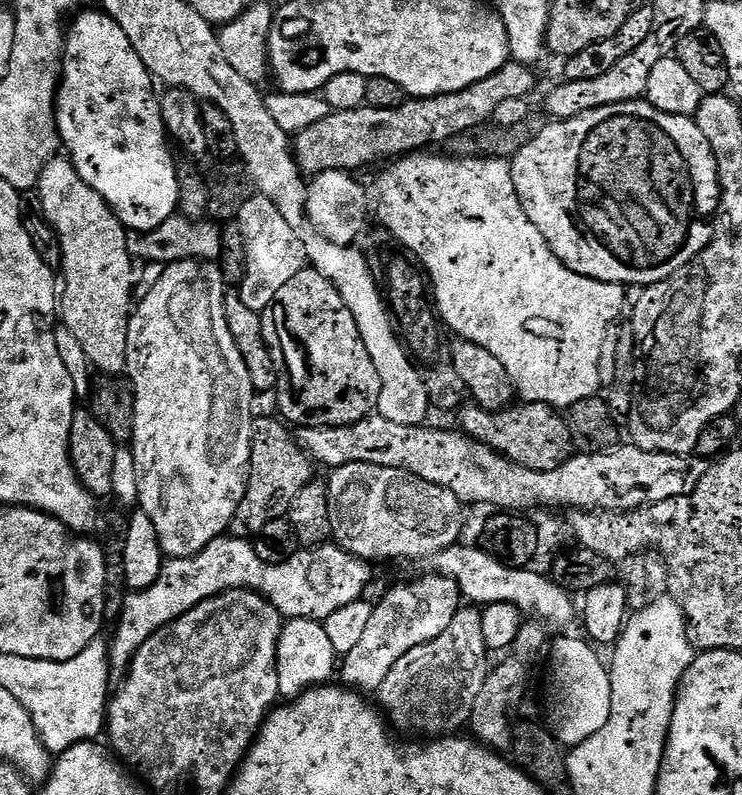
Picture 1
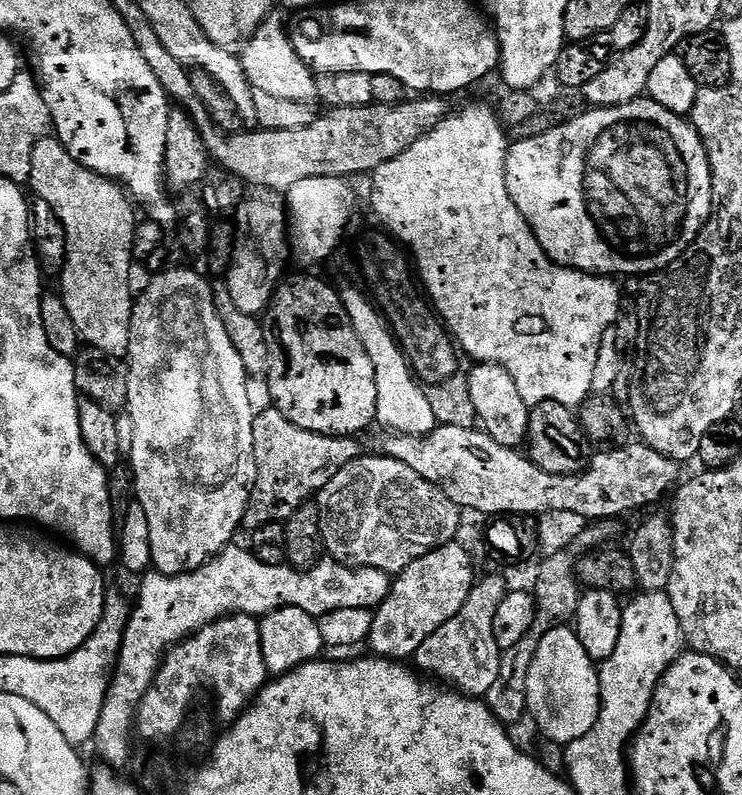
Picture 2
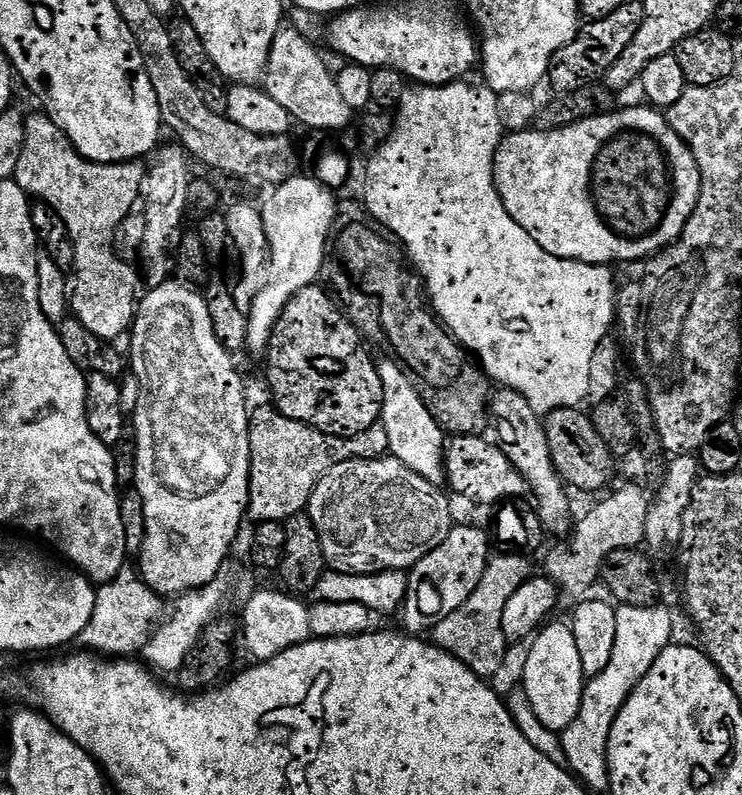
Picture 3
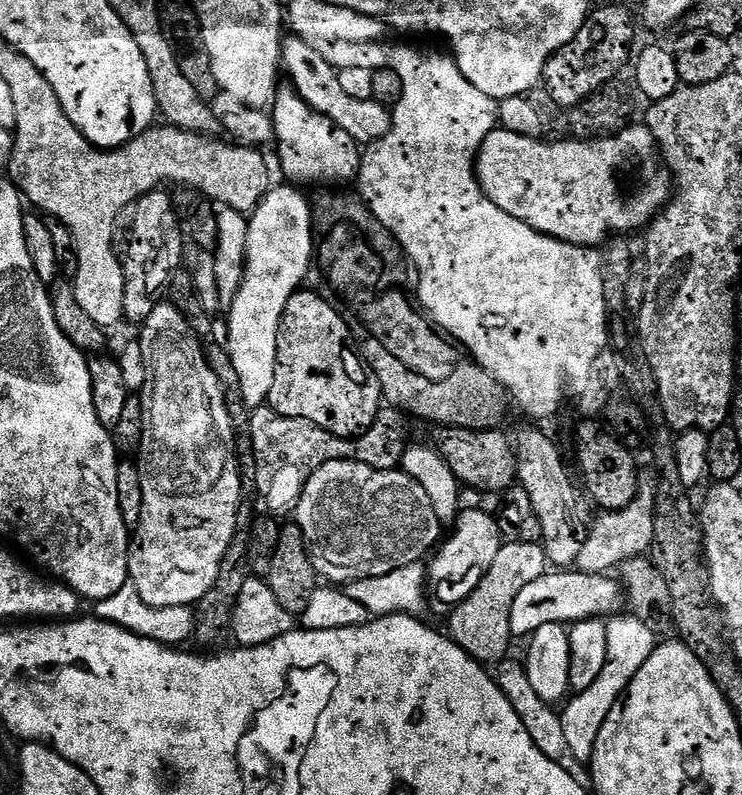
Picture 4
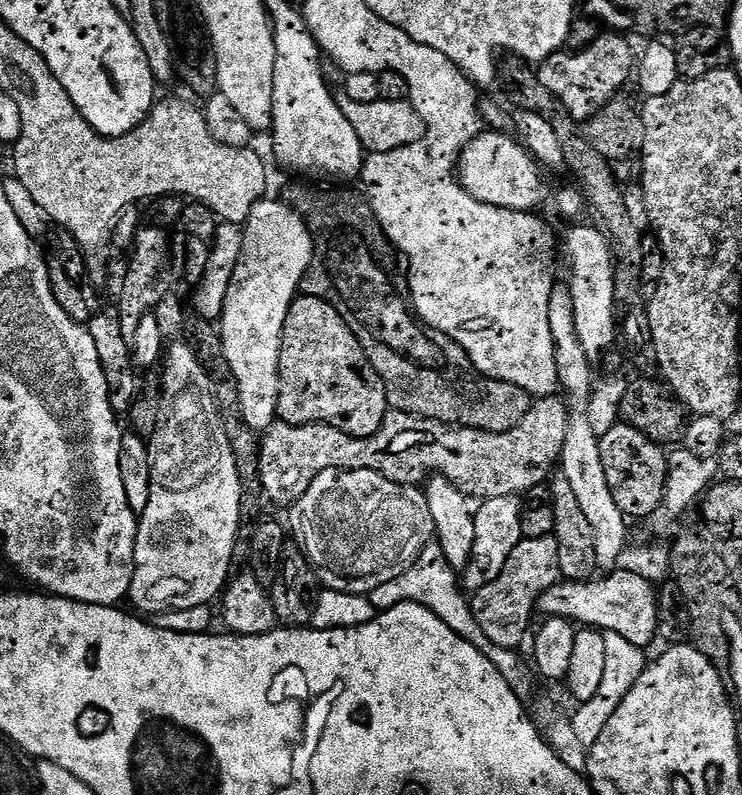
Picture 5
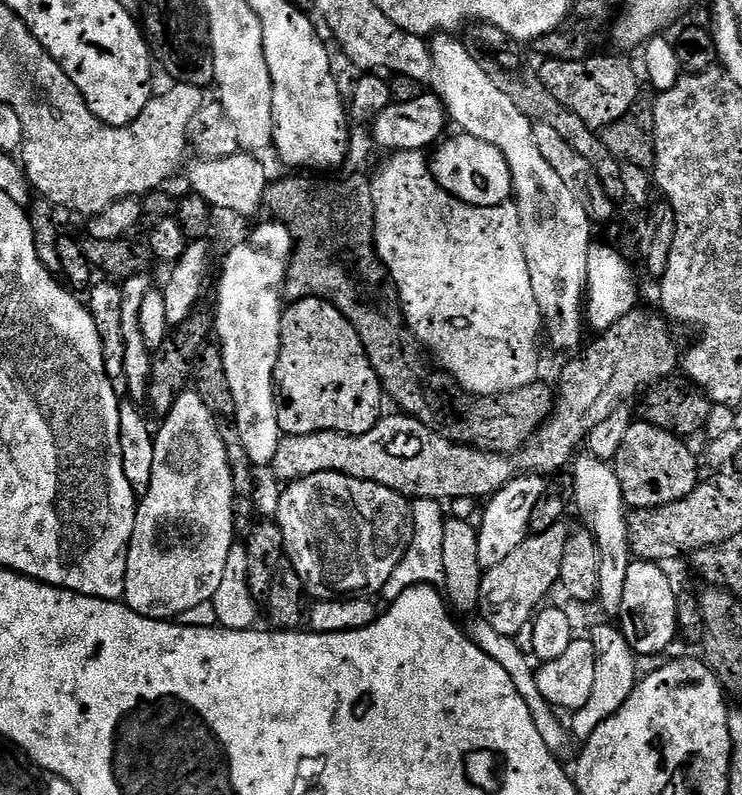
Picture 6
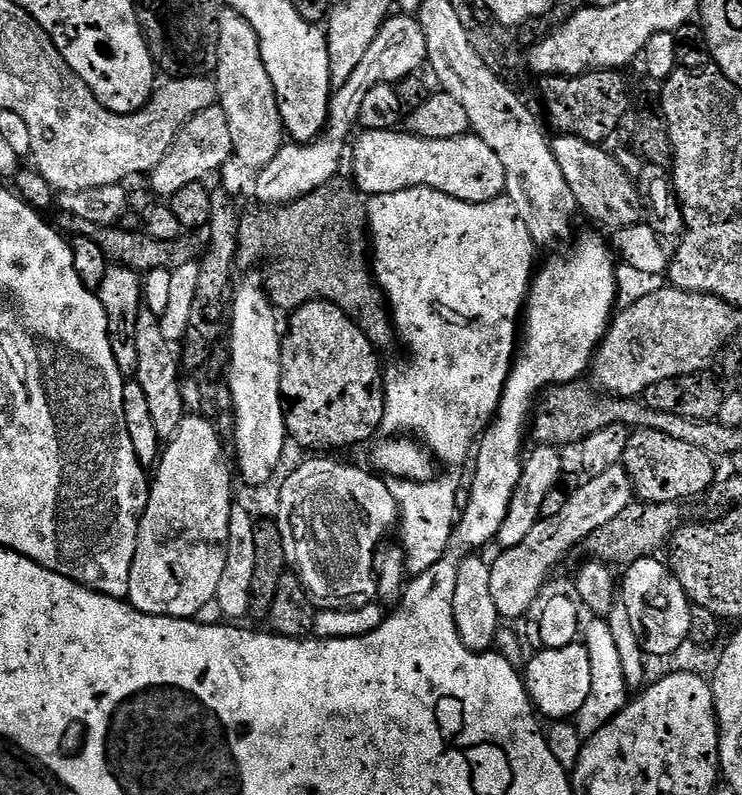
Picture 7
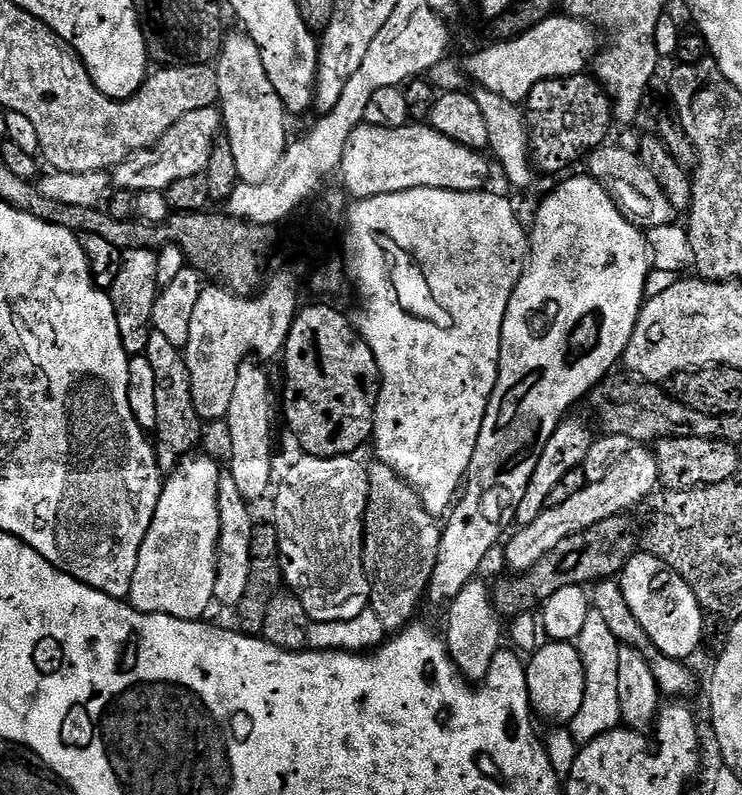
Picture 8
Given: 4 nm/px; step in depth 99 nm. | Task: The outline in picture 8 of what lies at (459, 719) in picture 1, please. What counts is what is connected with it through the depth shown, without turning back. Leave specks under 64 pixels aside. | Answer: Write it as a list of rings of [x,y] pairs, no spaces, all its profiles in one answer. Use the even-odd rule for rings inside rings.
[[[632,447],[628,453],[618,458],[614,466],[610,467],[606,478],[593,484],[585,483],[584,488],[578,490],[574,498],[562,502],[562,506],[545,507],[544,512],[538,514],[538,518],[534,518],[534,522],[517,527],[512,541],[510,536],[503,545],[504,560],[513,568],[511,571],[516,574],[529,572],[538,562],[538,558],[550,554],[550,550],[554,550],[554,546],[558,546],[562,538],[570,538],[570,534],[578,534],[611,516],[627,513],[632,510],[628,508],[634,507],[635,504],[643,505],[657,491],[660,484],[656,453],[649,449],[647,452],[644,448],[647,447]]]

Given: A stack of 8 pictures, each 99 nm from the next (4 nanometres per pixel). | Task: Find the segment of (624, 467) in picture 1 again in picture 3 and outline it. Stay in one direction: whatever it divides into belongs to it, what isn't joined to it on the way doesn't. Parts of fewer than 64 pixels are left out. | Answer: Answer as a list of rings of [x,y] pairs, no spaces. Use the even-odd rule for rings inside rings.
[[[483,435],[452,436],[444,449],[444,471],[446,484],[460,496],[476,504],[499,505],[505,500],[523,497],[529,491],[524,475],[512,465],[510,458],[492,442],[487,444]]]

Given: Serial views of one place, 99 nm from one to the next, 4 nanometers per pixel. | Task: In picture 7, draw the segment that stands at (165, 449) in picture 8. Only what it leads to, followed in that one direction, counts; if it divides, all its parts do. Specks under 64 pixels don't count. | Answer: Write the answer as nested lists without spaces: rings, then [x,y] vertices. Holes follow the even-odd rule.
[[[142,310],[138,314],[136,345],[138,366],[134,380],[142,386],[142,394],[146,394],[150,418],[154,418],[154,430],[159,434],[161,441],[167,442],[172,439],[172,435],[178,430],[186,415],[184,388],[180,385],[181,361],[178,359],[177,349],[166,338],[162,338],[159,319],[147,310]]]

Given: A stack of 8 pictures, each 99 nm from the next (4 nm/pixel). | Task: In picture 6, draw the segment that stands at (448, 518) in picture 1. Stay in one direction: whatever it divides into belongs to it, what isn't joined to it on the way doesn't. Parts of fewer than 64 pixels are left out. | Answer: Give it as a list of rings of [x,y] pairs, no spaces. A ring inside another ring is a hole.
[[[323,472],[293,480],[280,496],[278,523],[284,535],[284,550],[291,567],[302,578],[304,591],[313,601],[372,598],[383,593],[386,582],[404,561],[414,538],[414,518],[409,497],[369,480]]]

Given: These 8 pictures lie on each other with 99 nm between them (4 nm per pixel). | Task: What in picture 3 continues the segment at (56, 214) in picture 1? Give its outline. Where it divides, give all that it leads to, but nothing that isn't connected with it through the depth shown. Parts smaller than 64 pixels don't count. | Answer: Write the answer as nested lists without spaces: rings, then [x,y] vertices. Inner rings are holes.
[[[39,114],[40,116],[28,116],[26,125],[24,127],[24,149],[18,158],[18,166],[16,167],[15,181],[16,185],[24,192],[27,192],[29,197],[35,198],[39,203],[48,205],[53,212],[57,212],[62,218],[62,222],[66,222],[68,233],[72,235],[72,245],[76,251],[76,266],[74,269],[74,279],[70,284],[70,308],[74,313],[75,319],[82,322],[82,326],[86,326],[86,330],[90,330],[90,334],[98,334],[98,338],[107,340],[109,342],[119,341],[119,336],[129,331],[132,326],[132,321],[136,315],[138,307],[138,292],[136,296],[136,276],[138,280],[138,272],[136,272],[131,263],[125,262],[117,258],[114,251],[116,247],[116,231],[124,225],[126,214],[130,214],[132,208],[137,207],[138,201],[142,196],[142,189],[144,186],[144,178],[146,175],[146,168],[143,163],[129,162],[127,164],[92,164],[85,156],[78,154],[78,150],[66,138],[66,134],[60,127],[54,123],[47,114]]]

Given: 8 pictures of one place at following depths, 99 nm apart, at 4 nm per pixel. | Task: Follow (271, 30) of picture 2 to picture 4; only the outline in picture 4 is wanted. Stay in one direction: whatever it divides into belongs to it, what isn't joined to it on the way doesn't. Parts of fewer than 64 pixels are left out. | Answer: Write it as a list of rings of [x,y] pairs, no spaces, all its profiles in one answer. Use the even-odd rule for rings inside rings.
[[[294,34],[283,37],[282,68],[287,79],[288,76],[292,79],[291,87],[295,89],[301,99],[313,111],[322,114],[342,130],[346,130],[346,134],[350,134],[350,138],[354,138],[357,144],[371,146],[392,129],[392,113],[385,105],[374,99],[349,98],[338,83],[337,69],[328,64],[326,58],[322,58],[322,54],[317,54],[313,48],[306,46],[306,42],[302,42],[302,38],[298,38]]]

